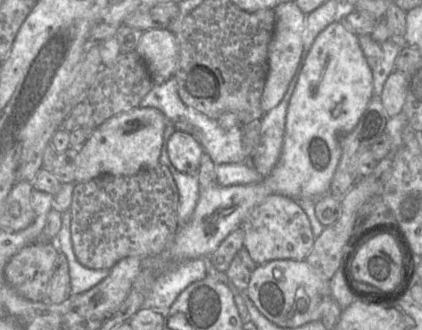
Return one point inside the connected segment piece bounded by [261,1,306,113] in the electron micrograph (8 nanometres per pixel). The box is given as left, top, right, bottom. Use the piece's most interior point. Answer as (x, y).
(285, 49)

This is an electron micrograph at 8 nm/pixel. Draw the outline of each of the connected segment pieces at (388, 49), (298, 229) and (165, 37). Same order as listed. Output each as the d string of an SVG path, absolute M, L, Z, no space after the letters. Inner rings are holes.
M370 35L357 37L372 72L373 94L380 97L387 78L395 71L395 59L402 48L390 39L376 42Z
M270 195L257 204L243 221L244 248L257 265L272 260L304 260L315 238L310 221L295 199L284 195Z
M153 28L144 31L136 51L146 64L153 84L174 77L179 61L179 46L170 30Z

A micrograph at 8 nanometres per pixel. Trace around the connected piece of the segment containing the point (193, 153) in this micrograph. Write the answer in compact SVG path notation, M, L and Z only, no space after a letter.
M176 130L168 140L168 156L173 166L182 173L197 176L203 147L190 133Z

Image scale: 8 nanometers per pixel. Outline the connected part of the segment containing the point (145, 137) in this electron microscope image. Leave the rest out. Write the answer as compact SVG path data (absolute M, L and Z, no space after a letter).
M136 107L114 115L96 127L78 149L75 182L81 183L101 175L132 176L160 163L163 134L167 126L165 115L154 107Z

